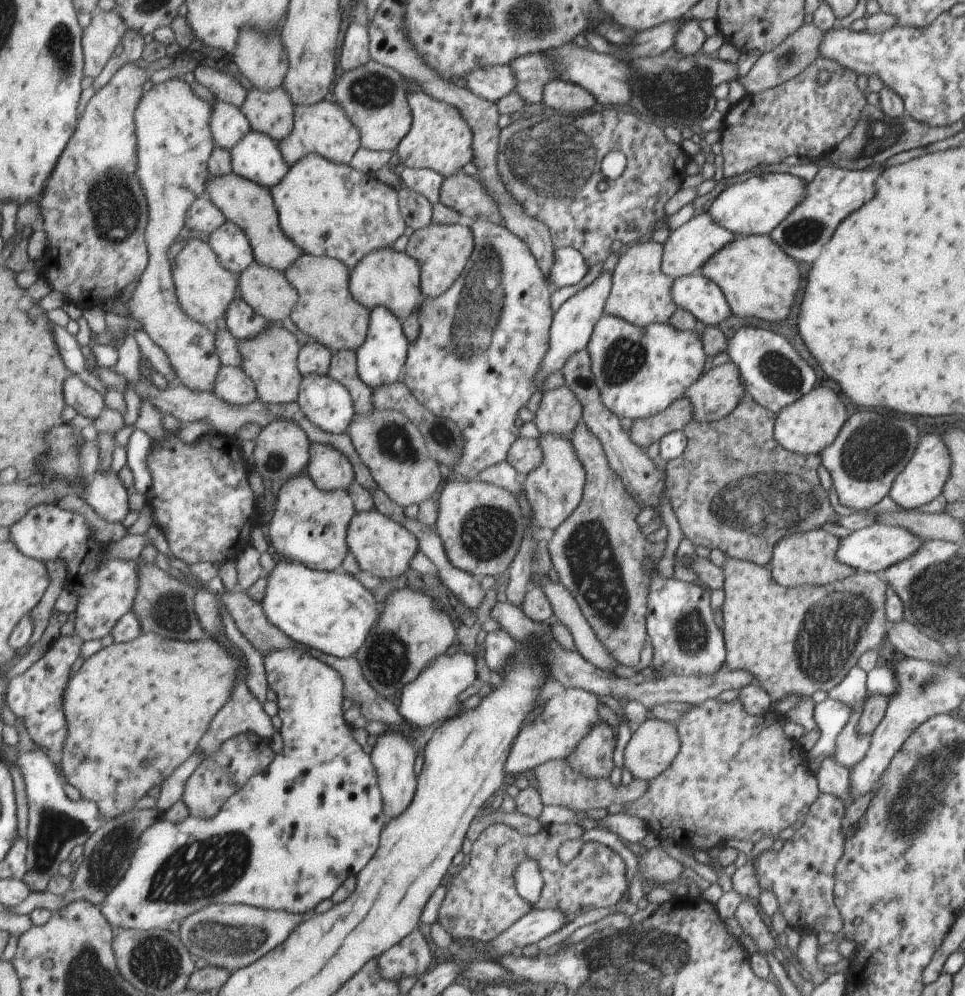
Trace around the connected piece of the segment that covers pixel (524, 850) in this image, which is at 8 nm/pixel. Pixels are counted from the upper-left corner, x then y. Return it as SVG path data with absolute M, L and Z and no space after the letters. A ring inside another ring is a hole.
M502 823L486 828L476 842L469 844L468 866L454 871L449 879L438 922L453 936L454 941L488 942L513 927L536 907L563 911L565 918L571 922L591 910L604 910L622 904L622 900L626 900L626 892L633 892L638 882L633 879L630 885L630 876L626 876L626 860L622 860L614 848L601 845L598 840L590 840L574 860L568 864L559 861L560 845L581 836L590 836L590 832L573 823L550 825L538 834L523 834ZM528 858L537 860L545 881L536 905L530 905L517 894L513 878L518 864Z

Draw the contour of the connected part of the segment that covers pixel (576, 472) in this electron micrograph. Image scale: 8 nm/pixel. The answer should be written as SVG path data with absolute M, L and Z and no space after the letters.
M541 434L537 442L543 455L541 464L527 474L522 488L532 506L535 526L555 530L580 505L586 483L585 471L572 440L568 440L566 435Z

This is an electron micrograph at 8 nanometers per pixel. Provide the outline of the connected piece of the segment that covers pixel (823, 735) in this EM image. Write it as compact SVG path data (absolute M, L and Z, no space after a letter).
M829 697L814 705L814 720L820 729L820 738L807 756L810 756L810 760L818 756L834 757L837 741L853 716L853 708Z

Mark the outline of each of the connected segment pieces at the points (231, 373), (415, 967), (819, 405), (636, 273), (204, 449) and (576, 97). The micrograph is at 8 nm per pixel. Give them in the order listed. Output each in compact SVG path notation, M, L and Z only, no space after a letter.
M226 366L219 373L215 395L231 404L245 406L259 400L256 382L244 368Z
M415 929L401 943L380 955L378 960L382 960L382 968L386 968L386 978L401 980L414 975L422 976L431 962L431 956L424 934Z
M826 387L814 388L777 414L773 436L777 444L796 455L820 455L830 447L846 423L846 408L840 398Z
M650 238L640 241L640 244L623 248L618 264L611 273L611 290L603 315L614 316L644 328L649 328L655 323L669 323L677 313L677 304L672 296L674 278L661 270L663 255L663 244L653 242Z
M179 431L177 432L167 432L167 435L156 441L153 440L153 448L151 449L148 465L153 476L153 486L151 492L149 493L149 502L153 505L157 523L160 529L168 536L168 541L171 546L173 554L184 561L188 565L193 565L199 562L211 562L214 566L219 566L226 564L229 560L238 559L244 551L247 550L249 545L249 540L252 540L252 530L258 523L258 510L256 505L256 492L250 484L250 478L248 478L250 473L250 467L247 466L247 462L242 458L242 446L239 440L234 436L213 434L212 432L204 435L200 440L196 440L192 444L180 440Z
M553 79L544 86L542 103L551 111L576 113L595 106L598 102L592 93L576 84Z

